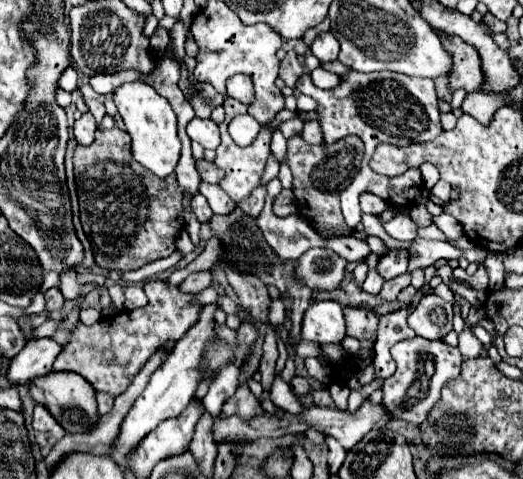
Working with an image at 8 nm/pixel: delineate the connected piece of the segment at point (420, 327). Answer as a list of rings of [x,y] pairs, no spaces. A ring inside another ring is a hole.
[[[427,295],[419,301],[417,309],[409,315],[409,327],[425,339],[441,339],[445,337],[453,325],[453,305],[443,301],[437,295]]]

